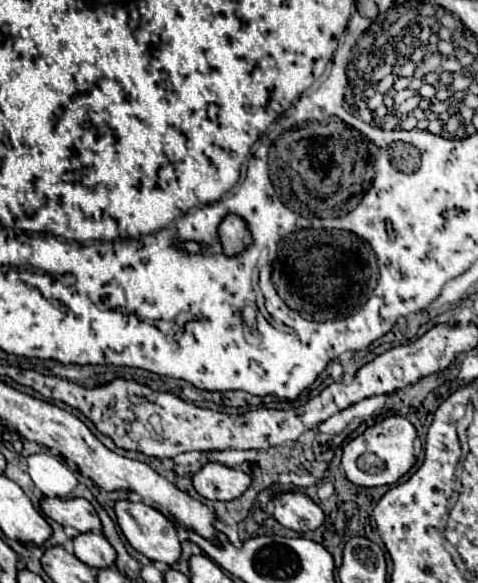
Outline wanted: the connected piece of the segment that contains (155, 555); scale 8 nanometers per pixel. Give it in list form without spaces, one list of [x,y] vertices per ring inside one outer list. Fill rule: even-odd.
[[[117,501],[115,513],[117,513],[117,523],[119,523],[125,539],[131,543],[131,547],[135,551],[145,555],[149,561],[161,561],[167,565],[173,565],[179,561],[181,543],[177,539],[177,531],[163,513],[159,513],[157,509],[153,509],[145,503],[131,503],[131,501]]]

